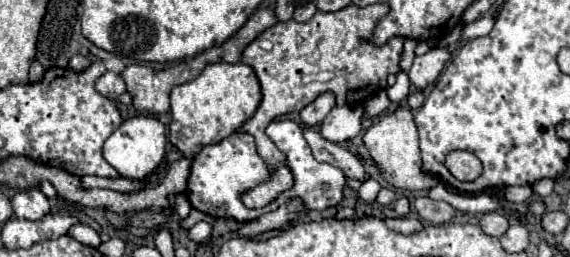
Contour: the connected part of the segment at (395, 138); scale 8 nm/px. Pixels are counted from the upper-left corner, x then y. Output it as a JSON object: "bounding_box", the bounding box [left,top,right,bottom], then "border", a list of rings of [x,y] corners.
{"bounding_box":[364,108,438,190],"border":[[[398,108],[392,114],[386,114],[378,122],[374,122],[366,134],[364,144],[370,152],[370,158],[380,168],[384,180],[394,188],[404,190],[428,190],[438,184],[438,178],[432,174],[422,172],[422,160],[420,160],[420,148],[418,148],[418,130],[414,124],[414,116],[408,108]]]}

